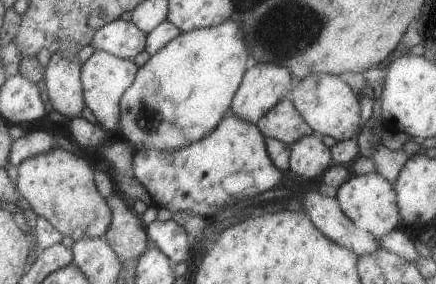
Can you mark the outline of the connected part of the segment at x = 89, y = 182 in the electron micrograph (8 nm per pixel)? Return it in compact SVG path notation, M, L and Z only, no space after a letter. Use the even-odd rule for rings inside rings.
M63 148L53 149L39 156L32 156L23 160L17 166L18 176L16 188L20 197L29 201L39 217L47 219L64 237L70 236L74 241L86 238L103 237L112 221L112 212L106 198L97 190L94 170L89 162L81 156L66 151Z

